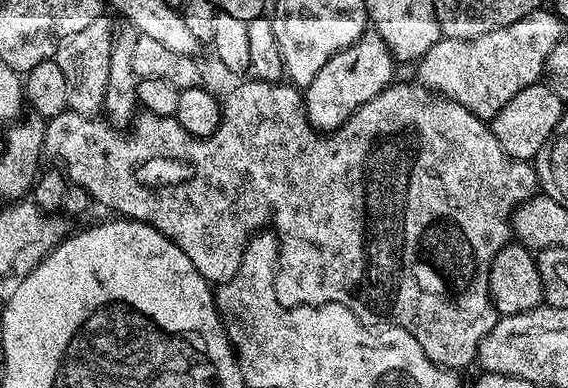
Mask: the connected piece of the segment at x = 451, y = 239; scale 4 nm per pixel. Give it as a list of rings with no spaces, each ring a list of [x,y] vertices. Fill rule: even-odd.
[[[247,80],[241,86],[236,86],[228,94],[228,99],[225,97],[222,102],[222,113],[220,115],[220,123],[218,128],[209,138],[195,138],[190,136],[190,132],[186,132],[186,128],[182,128],[182,124],[176,122],[175,117],[167,118],[166,116],[154,116],[147,112],[137,113],[134,121],[131,123],[130,129],[127,132],[121,132],[117,127],[109,124],[103,117],[100,116],[85,116],[74,112],[73,110],[63,110],[58,116],[47,119],[44,127],[44,152],[47,161],[55,164],[63,171],[65,178],[71,185],[80,186],[87,192],[97,207],[105,206],[108,210],[113,210],[111,213],[116,216],[131,218],[137,222],[147,222],[149,226],[154,227],[158,232],[165,234],[170,241],[178,244],[178,248],[182,248],[182,252],[186,252],[186,256],[190,256],[190,264],[194,264],[194,268],[198,268],[198,272],[210,284],[219,284],[229,282],[232,277],[238,272],[238,268],[244,259],[244,250],[248,246],[248,239],[253,237],[257,232],[263,231],[265,228],[271,228],[276,239],[280,241],[280,261],[276,267],[276,295],[278,296],[278,304],[289,306],[289,308],[298,308],[299,306],[325,306],[333,302],[334,304],[342,304],[346,308],[350,308],[350,312],[354,312],[356,317],[361,320],[369,320],[368,318],[381,318],[382,321],[388,322],[389,327],[400,326],[406,332],[410,332],[410,336],[414,336],[414,340],[418,340],[418,344],[422,344],[422,352],[434,364],[444,367],[445,370],[453,372],[463,371],[463,366],[468,366],[477,361],[480,345],[482,340],[494,328],[498,317],[496,307],[492,305],[492,293],[490,292],[490,272],[494,264],[494,256],[498,256],[498,252],[502,247],[507,246],[512,233],[512,212],[519,208],[523,202],[529,202],[530,199],[537,197],[538,183],[536,177],[536,167],[531,161],[522,158],[512,158],[502,148],[502,144],[498,144],[498,140],[494,136],[491,125],[485,119],[479,118],[477,114],[472,114],[462,104],[451,102],[449,98],[442,98],[427,90],[425,86],[417,84],[415,81],[409,82],[397,81],[391,86],[387,86],[378,96],[374,96],[374,100],[364,102],[356,109],[354,116],[350,116],[346,120],[346,124],[342,124],[339,128],[331,132],[321,132],[315,130],[310,124],[310,120],[306,116],[306,108],[304,107],[304,95],[297,87],[291,84],[277,84],[274,82],[258,82],[255,80]]]

